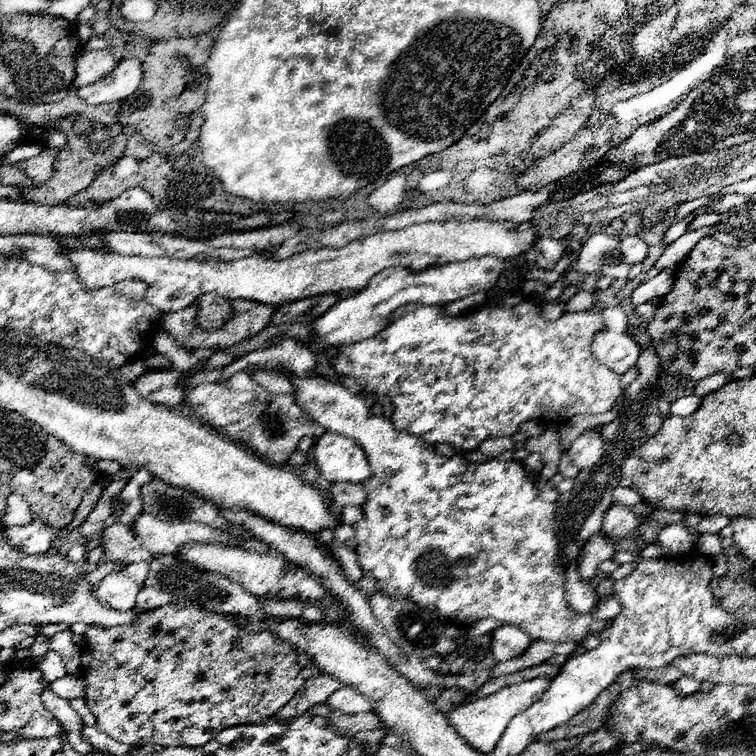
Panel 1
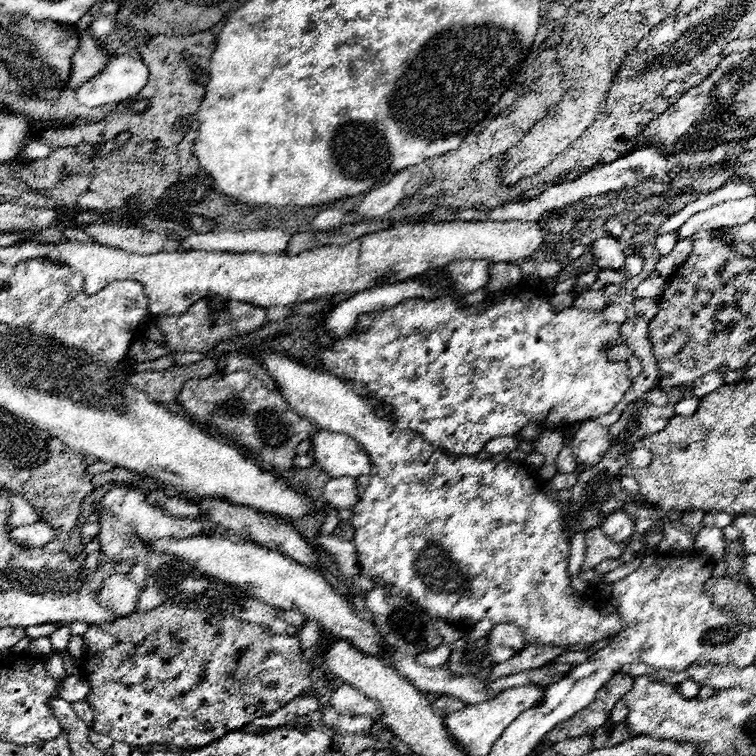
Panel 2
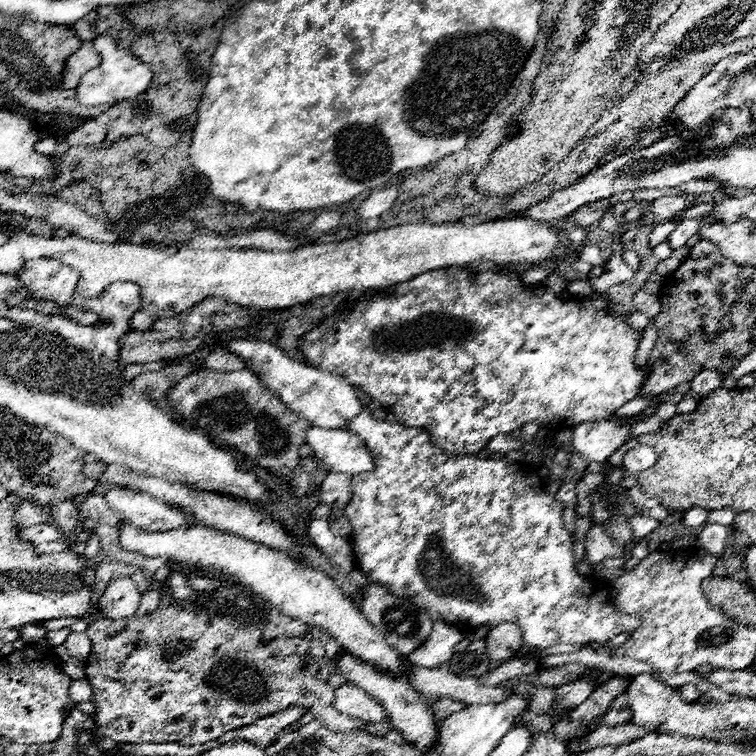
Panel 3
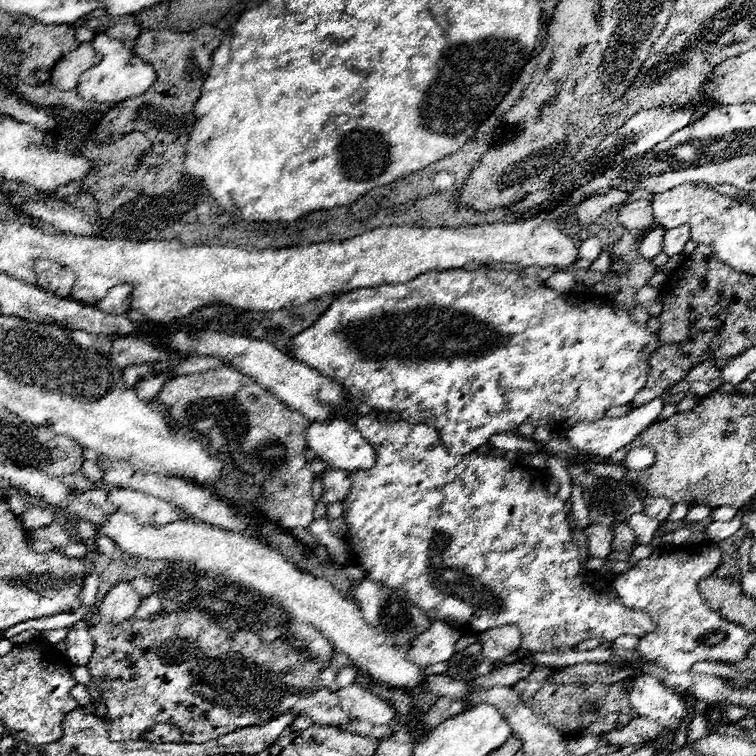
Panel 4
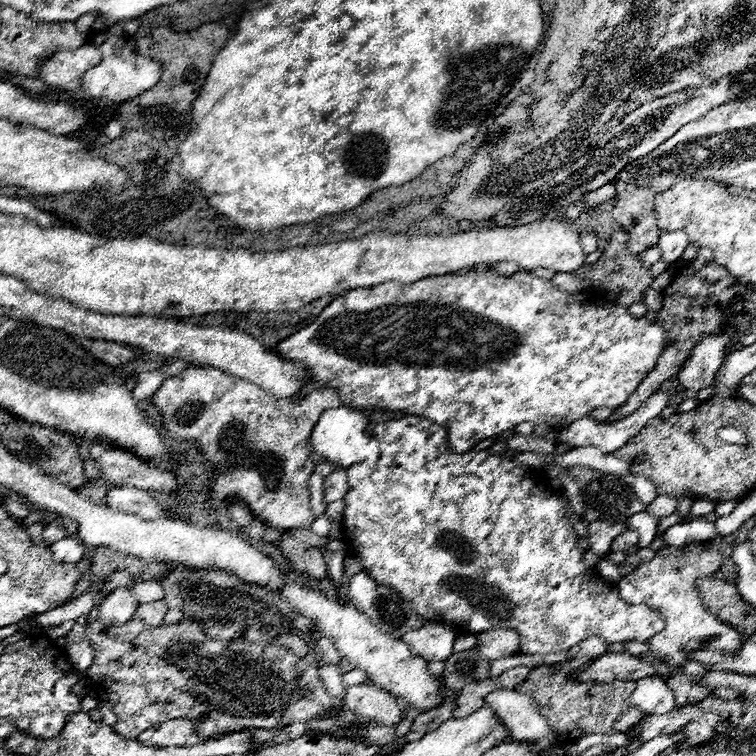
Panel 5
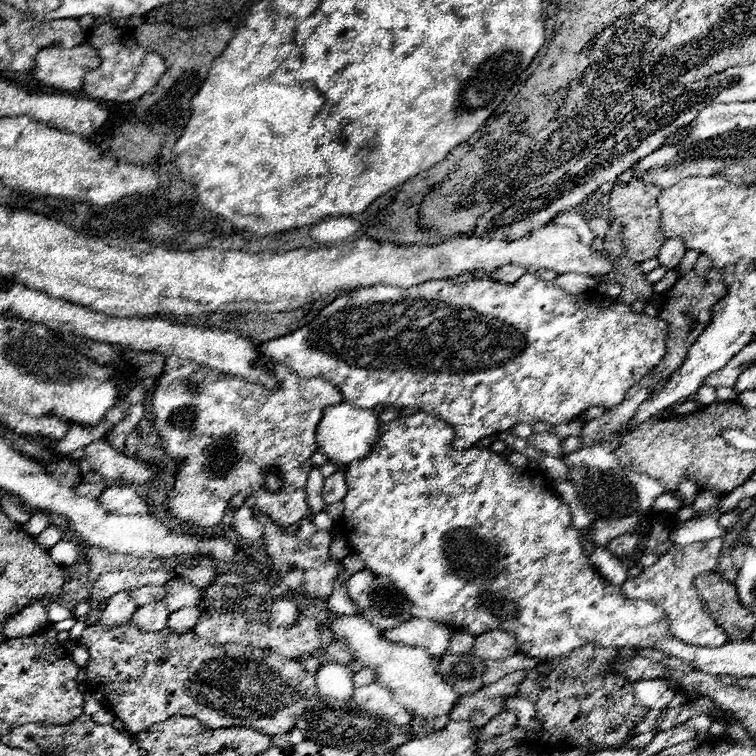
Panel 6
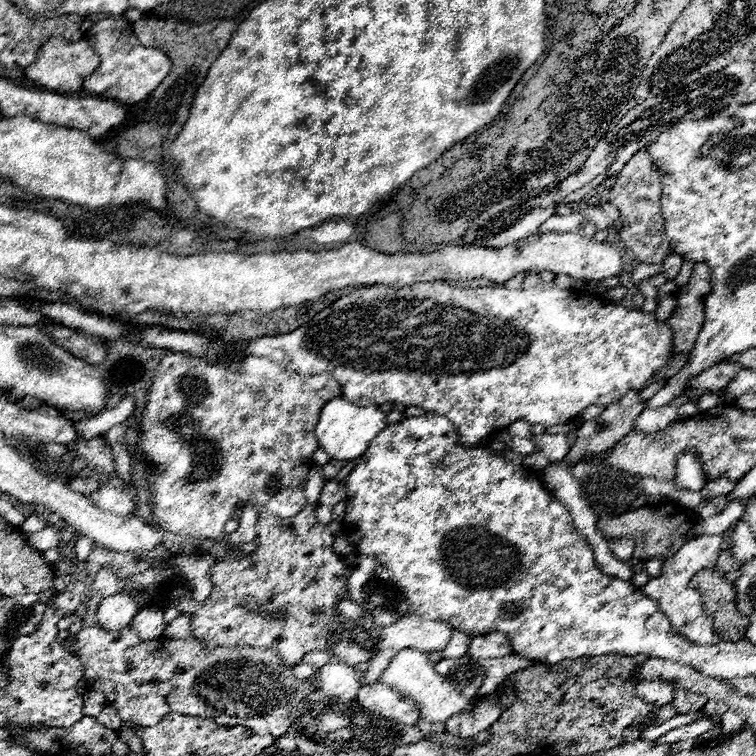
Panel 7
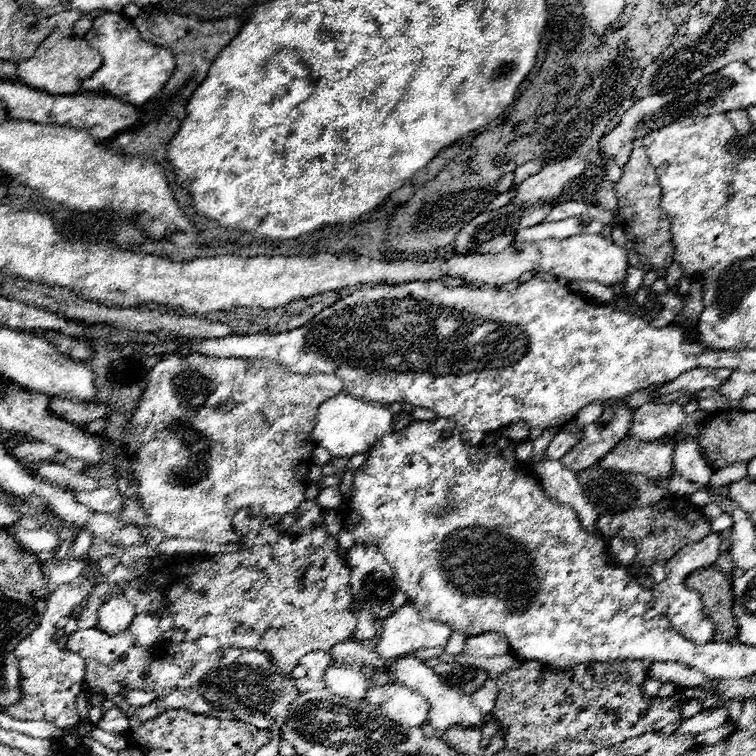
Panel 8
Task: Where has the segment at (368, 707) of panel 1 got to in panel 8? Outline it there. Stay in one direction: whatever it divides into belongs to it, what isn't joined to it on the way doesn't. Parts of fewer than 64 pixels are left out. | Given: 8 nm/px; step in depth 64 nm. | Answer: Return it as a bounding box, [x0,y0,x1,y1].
[366,684,430,728]

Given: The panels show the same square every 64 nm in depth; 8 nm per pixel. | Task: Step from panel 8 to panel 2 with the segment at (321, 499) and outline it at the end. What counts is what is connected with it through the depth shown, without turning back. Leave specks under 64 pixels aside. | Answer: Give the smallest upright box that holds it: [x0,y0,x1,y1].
[322,476,358,510]

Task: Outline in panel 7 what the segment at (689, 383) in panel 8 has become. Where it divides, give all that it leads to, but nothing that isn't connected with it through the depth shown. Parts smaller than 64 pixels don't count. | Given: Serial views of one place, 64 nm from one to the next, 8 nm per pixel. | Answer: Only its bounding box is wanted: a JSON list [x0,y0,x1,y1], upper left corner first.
[690,364,740,390]

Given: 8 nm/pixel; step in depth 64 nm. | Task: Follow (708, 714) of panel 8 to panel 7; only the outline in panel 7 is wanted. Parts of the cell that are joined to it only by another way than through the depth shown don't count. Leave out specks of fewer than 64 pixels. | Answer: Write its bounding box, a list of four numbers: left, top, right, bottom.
[658,716,714,742]

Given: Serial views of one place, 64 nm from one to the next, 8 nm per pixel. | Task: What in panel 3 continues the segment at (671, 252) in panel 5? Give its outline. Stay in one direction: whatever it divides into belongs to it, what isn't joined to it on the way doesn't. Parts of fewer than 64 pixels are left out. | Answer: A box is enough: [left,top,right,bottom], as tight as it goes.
[668,220,702,250]

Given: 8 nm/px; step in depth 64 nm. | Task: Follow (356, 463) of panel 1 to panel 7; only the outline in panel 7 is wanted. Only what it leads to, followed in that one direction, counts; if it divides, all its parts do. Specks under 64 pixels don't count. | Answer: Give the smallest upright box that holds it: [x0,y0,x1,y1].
[314,396,386,460]

